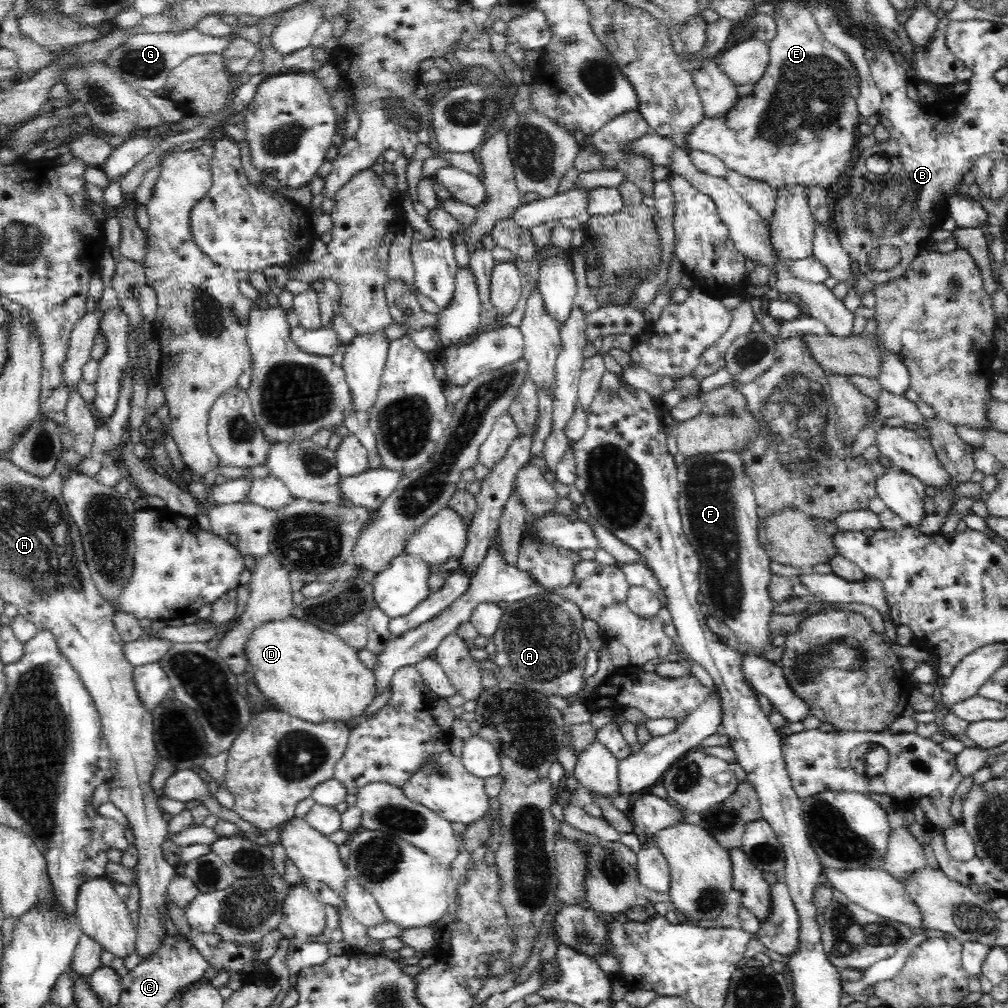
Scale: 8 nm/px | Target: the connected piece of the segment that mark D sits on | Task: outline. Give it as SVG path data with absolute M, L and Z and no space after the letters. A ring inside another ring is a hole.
M293 616L258 625L245 642L248 665L254 670L255 684L263 696L273 699L288 714L314 724L330 720L346 722L356 718L364 714L364 710L376 698L376 675L362 663L358 653L339 636Z

